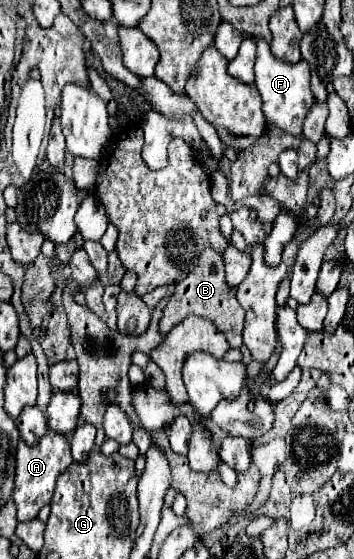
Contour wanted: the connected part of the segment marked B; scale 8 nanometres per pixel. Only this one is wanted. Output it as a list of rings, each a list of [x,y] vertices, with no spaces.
[[[204,248],[202,254],[198,256],[198,262],[196,262],[194,270],[184,280],[180,280],[176,284],[174,294],[170,296],[168,306],[164,308],[164,314],[162,314],[162,320],[160,320],[160,334],[168,336],[168,332],[190,314],[212,320],[216,324],[216,328],[220,328],[220,332],[226,336],[230,348],[240,348],[242,346],[244,310],[236,300],[236,288],[226,284],[222,254],[214,248]]]

